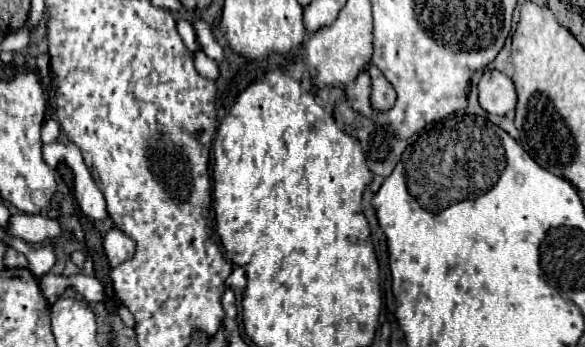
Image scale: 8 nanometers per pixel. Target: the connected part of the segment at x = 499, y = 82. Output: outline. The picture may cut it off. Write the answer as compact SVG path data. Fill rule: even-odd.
M486 70L478 82L478 102L488 114L504 116L516 106L516 92L512 78L498 70Z

